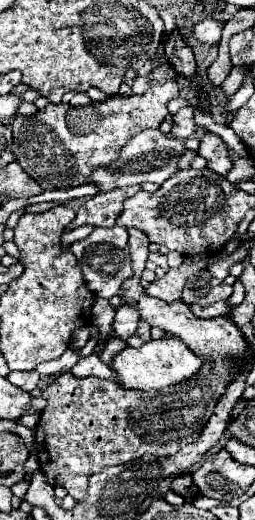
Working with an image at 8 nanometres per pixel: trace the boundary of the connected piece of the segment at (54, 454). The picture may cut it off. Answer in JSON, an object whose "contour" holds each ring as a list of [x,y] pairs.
{"contour":[[[211,358],[209,368],[207,360],[203,360],[203,370],[195,378],[153,392],[123,390],[115,380],[105,378],[75,378],[69,372],[59,374],[41,394],[47,400],[47,408],[35,428],[37,458],[45,482],[49,486],[63,486],[75,502],[81,502],[87,498],[85,490],[91,474],[105,466],[125,464],[143,454],[175,454],[199,436],[199,430],[211,418],[215,402],[223,396],[231,374],[235,374],[235,366],[227,358]]]}

